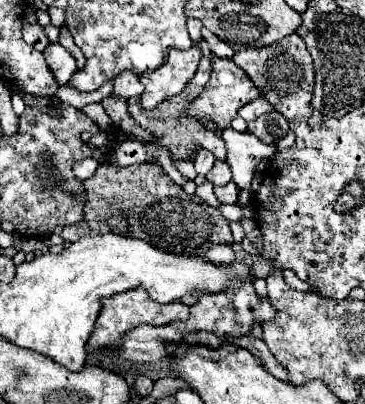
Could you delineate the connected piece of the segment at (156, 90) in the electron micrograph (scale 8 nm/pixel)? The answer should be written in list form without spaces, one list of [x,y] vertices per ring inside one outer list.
[[[194,45],[188,51],[170,51],[166,63],[152,71],[140,75],[142,85],[146,87],[140,95],[144,109],[154,109],[158,103],[178,95],[194,77],[200,63],[200,49]]]

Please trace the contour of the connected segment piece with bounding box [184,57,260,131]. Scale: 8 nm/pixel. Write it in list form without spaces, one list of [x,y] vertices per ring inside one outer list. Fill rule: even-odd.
[[[212,57],[212,77],[206,83],[206,87],[202,89],[202,93],[186,107],[186,115],[198,121],[212,121],[220,131],[230,127],[230,121],[238,115],[238,109],[246,103],[250,103],[252,99],[256,99],[260,95],[260,89],[256,89],[256,85],[252,83],[252,79],[232,61],[232,59],[220,59],[220,57]]]

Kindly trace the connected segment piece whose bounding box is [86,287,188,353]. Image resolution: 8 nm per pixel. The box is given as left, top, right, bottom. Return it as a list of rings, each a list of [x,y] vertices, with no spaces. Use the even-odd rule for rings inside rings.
[[[136,287],[136,289],[130,289],[130,291],[124,291],[124,293],[116,293],[108,299],[102,299],[102,309],[98,313],[98,319],[96,319],[96,327],[88,339],[88,353],[100,349],[100,347],[108,347],[116,341],[122,339],[122,335],[138,325],[168,325],[172,321],[186,321],[188,319],[188,305],[176,301],[176,303],[168,303],[168,305],[160,305],[156,303],[142,287]]]

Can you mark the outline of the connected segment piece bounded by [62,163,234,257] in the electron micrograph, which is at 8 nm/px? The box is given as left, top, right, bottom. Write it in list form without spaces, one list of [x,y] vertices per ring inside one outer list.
[[[138,163],[132,167],[100,165],[96,175],[86,179],[82,185],[86,191],[84,219],[64,227],[62,239],[68,243],[74,243],[84,235],[94,237],[102,235],[104,231],[112,231],[108,221],[116,215],[124,215],[128,219],[128,237],[142,239],[156,249],[174,255],[196,257],[204,255],[214,245],[234,243],[224,215],[218,209],[206,205],[198,195],[184,193],[182,187],[176,185],[156,163]]]

